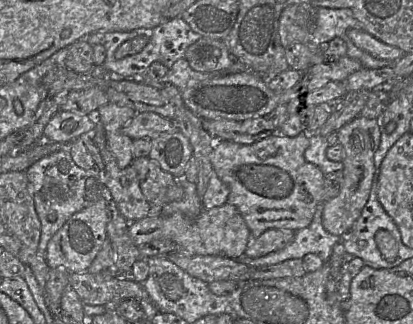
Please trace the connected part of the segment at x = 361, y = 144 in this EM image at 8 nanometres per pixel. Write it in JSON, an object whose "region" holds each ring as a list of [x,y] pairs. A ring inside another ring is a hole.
{"region":[[[358,116],[342,126],[337,134],[338,142],[343,147],[343,182],[337,196],[323,205],[322,225],[327,232],[341,239],[361,215],[369,198],[375,173],[374,155],[380,145],[381,129],[378,119]]]}

